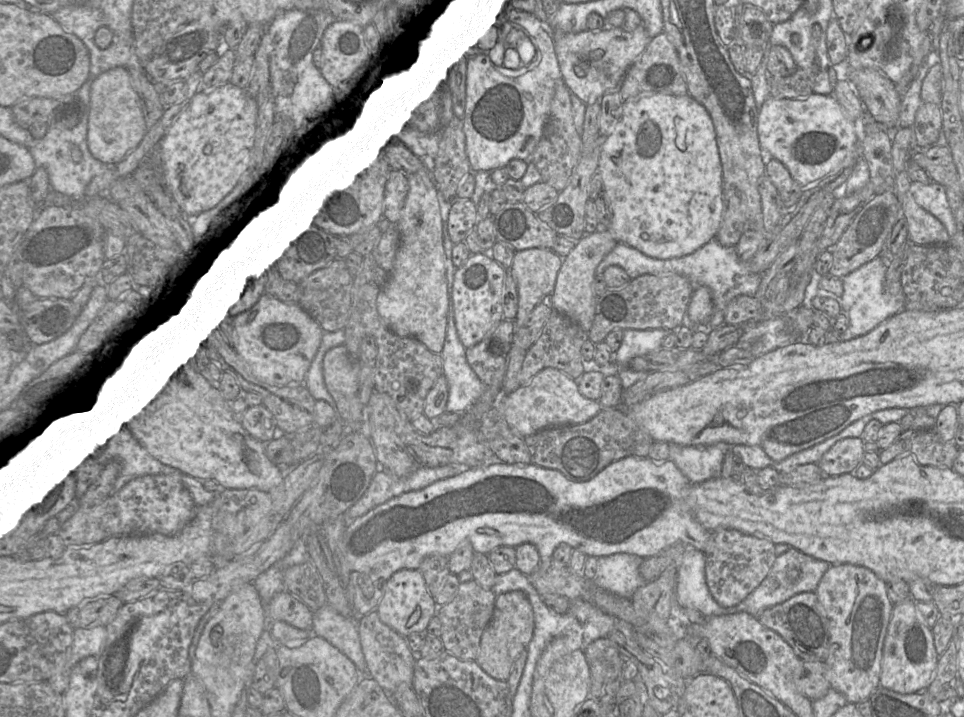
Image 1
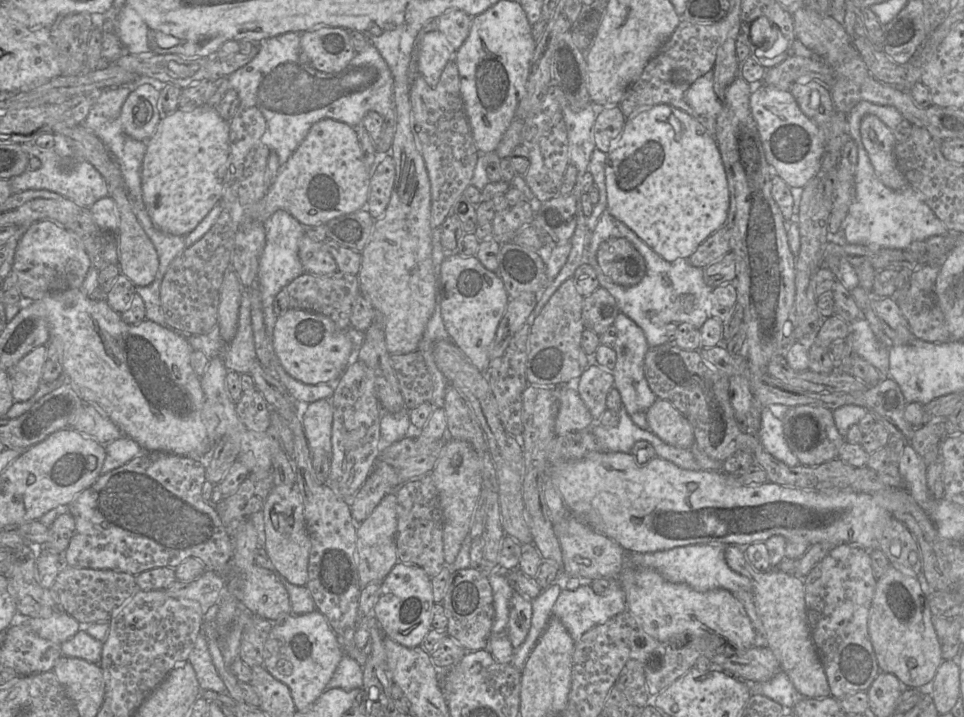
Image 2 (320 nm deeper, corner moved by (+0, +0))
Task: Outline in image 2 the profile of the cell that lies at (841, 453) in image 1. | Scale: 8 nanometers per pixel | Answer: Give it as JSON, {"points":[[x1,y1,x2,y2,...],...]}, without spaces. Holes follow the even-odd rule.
{"points":[[798,405,784,411,782,418,785,439,792,453,804,466,818,466,838,458,846,442,837,430,833,411,818,405]]}

